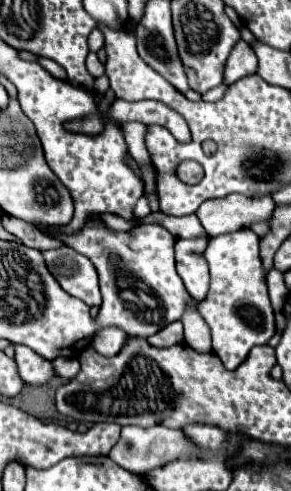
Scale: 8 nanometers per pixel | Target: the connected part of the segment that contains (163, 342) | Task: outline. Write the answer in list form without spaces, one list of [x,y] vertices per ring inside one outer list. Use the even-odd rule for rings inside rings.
[[[171,322],[165,328],[161,328],[157,334],[147,338],[153,346],[173,346],[183,340],[183,324],[181,322]]]

